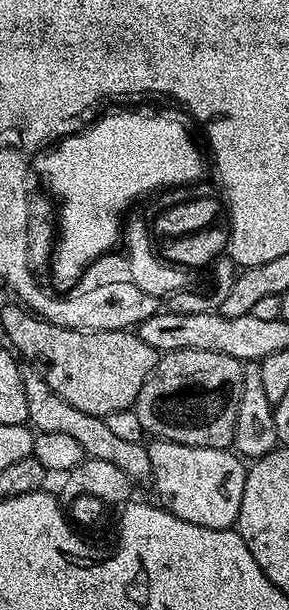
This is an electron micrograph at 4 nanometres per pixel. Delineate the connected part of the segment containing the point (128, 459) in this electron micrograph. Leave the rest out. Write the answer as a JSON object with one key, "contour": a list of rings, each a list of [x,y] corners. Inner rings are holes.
{"contour":[[[33,371],[24,372],[23,382],[25,383],[25,399],[29,402],[28,422],[38,432],[48,433],[57,431],[61,435],[70,435],[71,438],[77,439],[81,443],[84,454],[87,457],[96,457],[105,459],[105,463],[114,463],[116,467],[121,467],[125,475],[131,477],[132,482],[147,481],[151,475],[151,464],[147,454],[147,445],[143,443],[128,443],[126,439],[121,439],[114,431],[109,431],[106,420],[101,417],[94,417],[85,411],[77,411],[73,403],[65,403],[41,375]]]}

